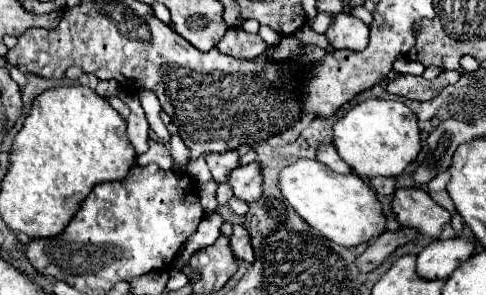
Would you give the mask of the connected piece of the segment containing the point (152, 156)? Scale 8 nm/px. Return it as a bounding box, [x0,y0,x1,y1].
[137,142,171,170]

